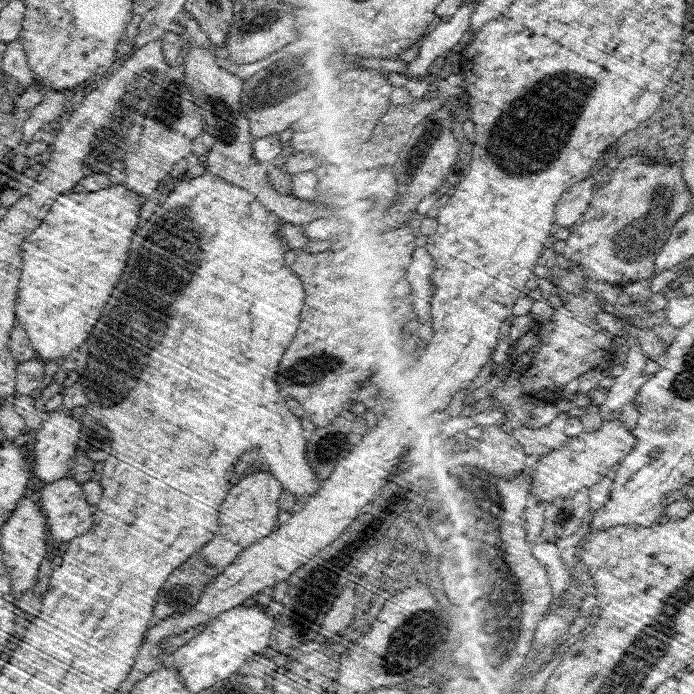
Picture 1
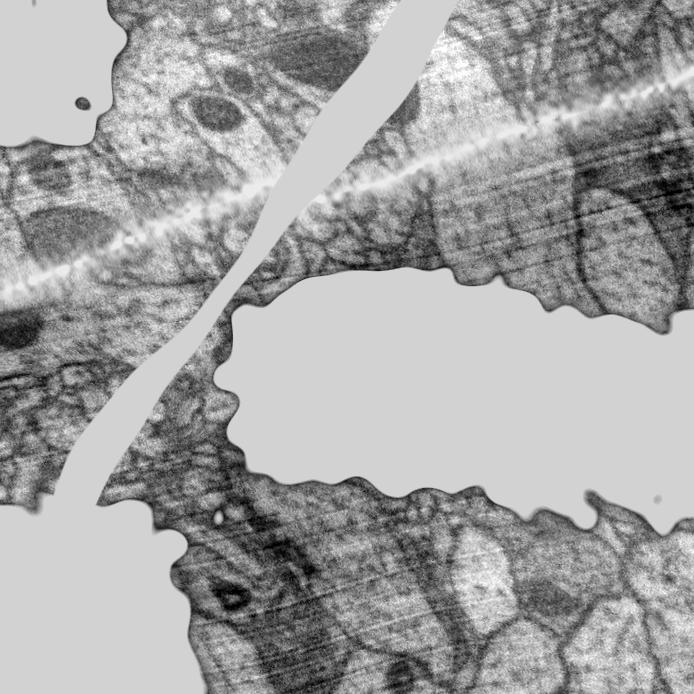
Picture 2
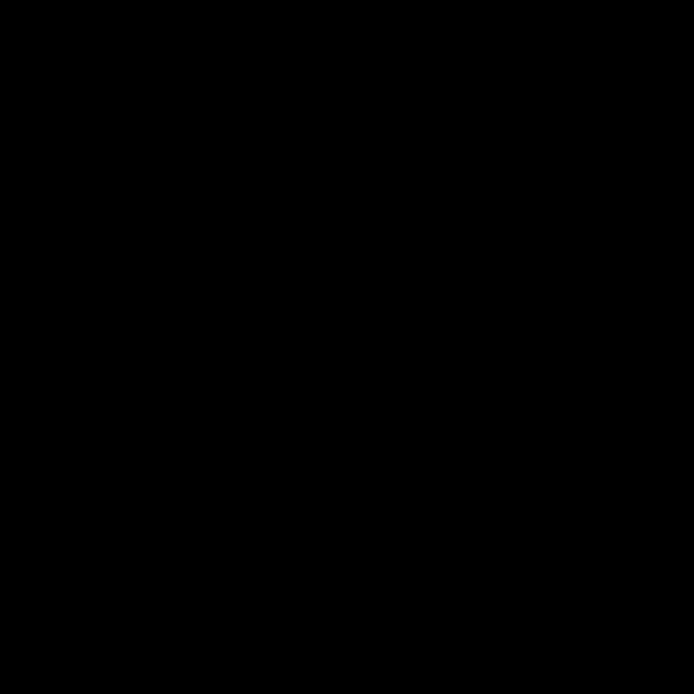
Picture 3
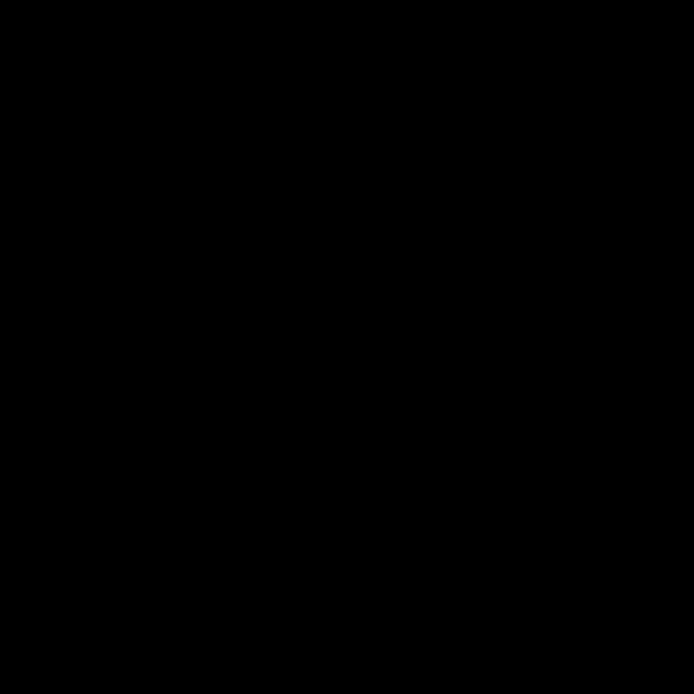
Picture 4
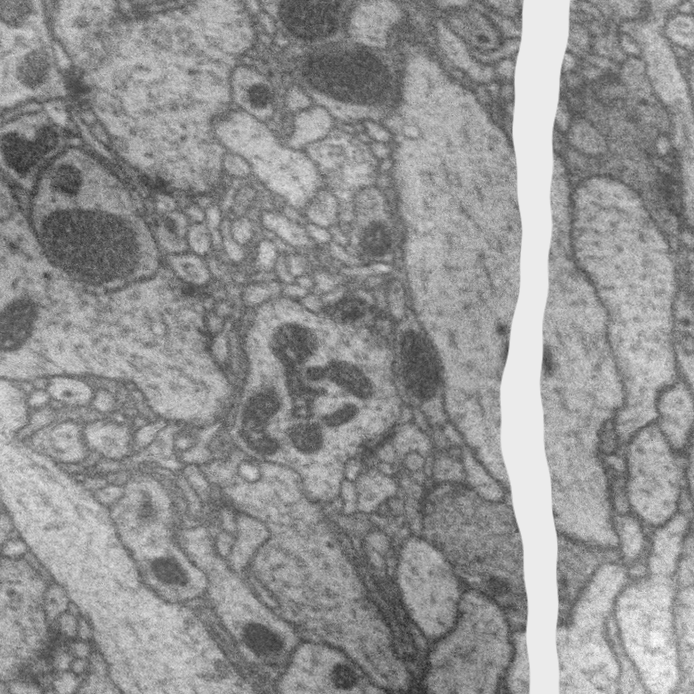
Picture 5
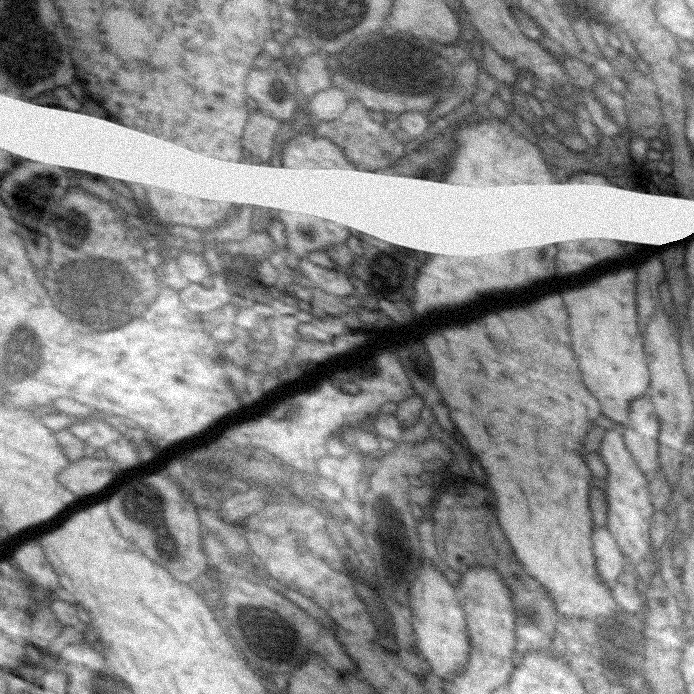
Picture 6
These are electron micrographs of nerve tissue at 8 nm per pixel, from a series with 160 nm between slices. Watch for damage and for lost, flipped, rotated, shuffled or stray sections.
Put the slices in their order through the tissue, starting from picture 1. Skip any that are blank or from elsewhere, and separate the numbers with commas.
1, 6, 5, 2

